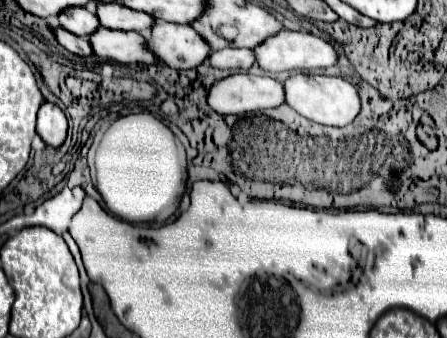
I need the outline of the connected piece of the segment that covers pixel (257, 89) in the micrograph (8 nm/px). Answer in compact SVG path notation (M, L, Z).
M237 73L215 81L207 93L207 103L215 113L241 115L283 105L285 91L271 77Z

